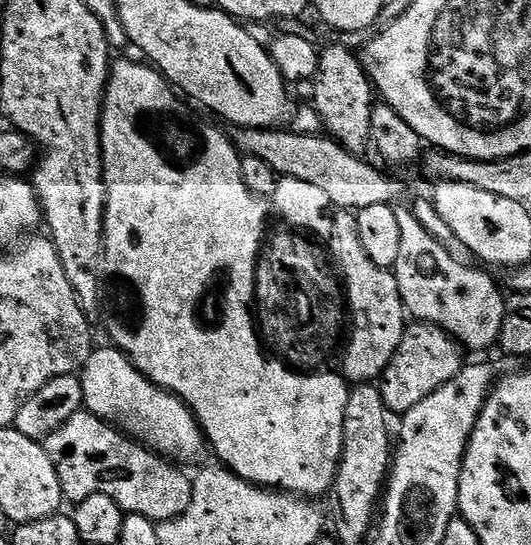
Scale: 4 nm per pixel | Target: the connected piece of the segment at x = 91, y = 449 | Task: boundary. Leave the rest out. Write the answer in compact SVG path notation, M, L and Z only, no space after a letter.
M85 409L75 410L65 421L59 422L54 430L45 436L44 446L64 488L64 495L71 504L76 505L87 499L89 495L107 495L122 507L126 515L148 517L155 524L166 523L169 519L177 519L185 513L188 505L194 500L194 485L191 476L186 476L181 466L153 452L141 443L125 436L117 427L111 427L103 419L98 419Z

